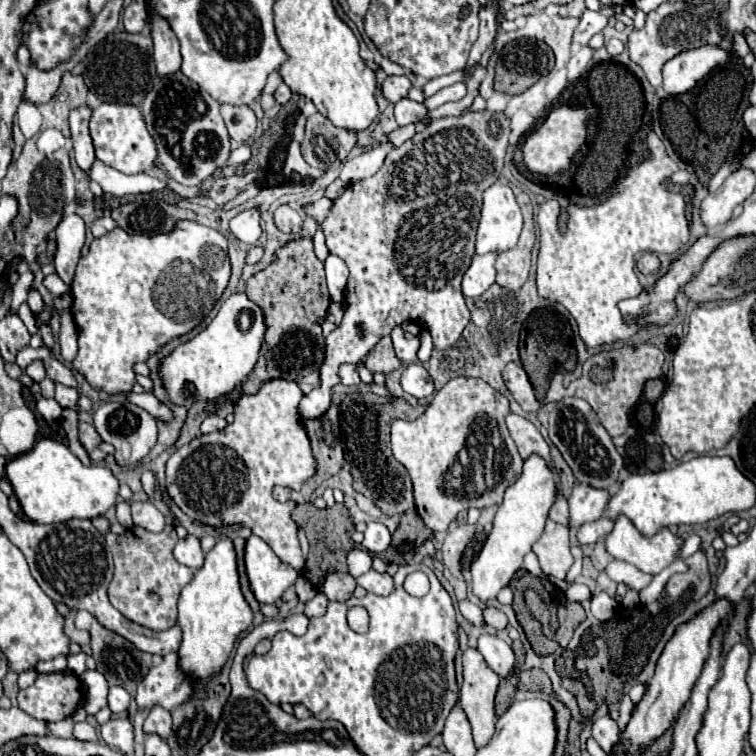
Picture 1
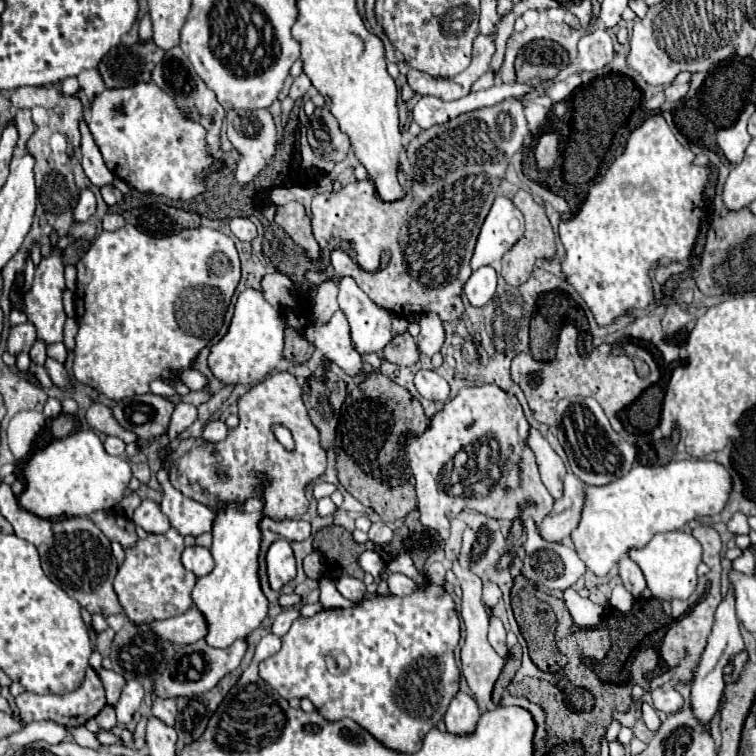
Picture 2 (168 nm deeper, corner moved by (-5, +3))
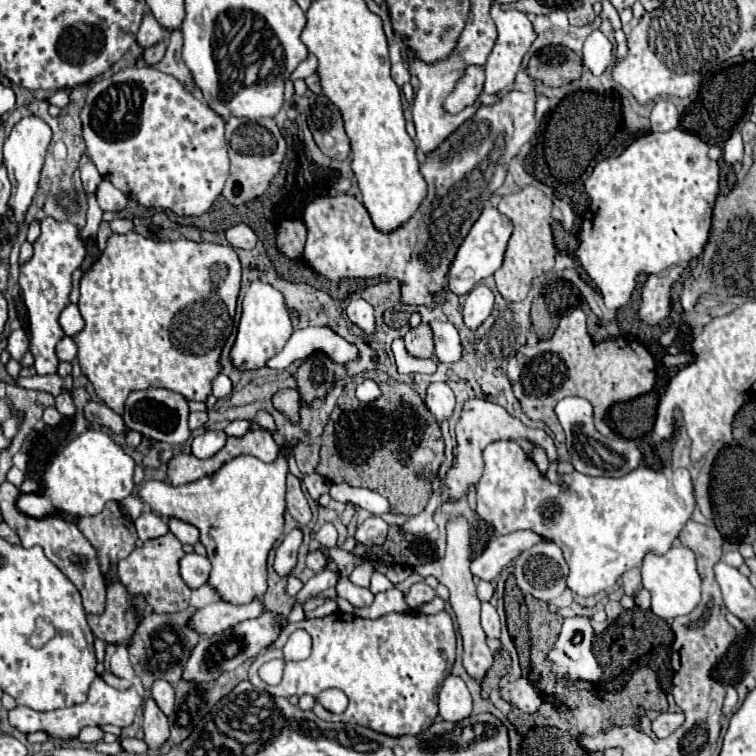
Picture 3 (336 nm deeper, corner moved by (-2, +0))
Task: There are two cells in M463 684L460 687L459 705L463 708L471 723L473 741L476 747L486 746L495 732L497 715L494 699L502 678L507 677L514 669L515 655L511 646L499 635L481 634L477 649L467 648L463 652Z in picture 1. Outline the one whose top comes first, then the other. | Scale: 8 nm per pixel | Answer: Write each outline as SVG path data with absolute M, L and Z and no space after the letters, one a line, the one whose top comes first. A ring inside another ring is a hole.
M481 634L477 650L481 652L489 668L496 672L499 677L507 677L514 669L515 655L513 650L499 635Z
M467 648L463 652L463 684L460 687L459 705L463 708L467 718L471 723L473 741L476 747L486 746L495 732L497 715L494 707L494 699L497 693L501 677L489 668L481 652L475 648Z

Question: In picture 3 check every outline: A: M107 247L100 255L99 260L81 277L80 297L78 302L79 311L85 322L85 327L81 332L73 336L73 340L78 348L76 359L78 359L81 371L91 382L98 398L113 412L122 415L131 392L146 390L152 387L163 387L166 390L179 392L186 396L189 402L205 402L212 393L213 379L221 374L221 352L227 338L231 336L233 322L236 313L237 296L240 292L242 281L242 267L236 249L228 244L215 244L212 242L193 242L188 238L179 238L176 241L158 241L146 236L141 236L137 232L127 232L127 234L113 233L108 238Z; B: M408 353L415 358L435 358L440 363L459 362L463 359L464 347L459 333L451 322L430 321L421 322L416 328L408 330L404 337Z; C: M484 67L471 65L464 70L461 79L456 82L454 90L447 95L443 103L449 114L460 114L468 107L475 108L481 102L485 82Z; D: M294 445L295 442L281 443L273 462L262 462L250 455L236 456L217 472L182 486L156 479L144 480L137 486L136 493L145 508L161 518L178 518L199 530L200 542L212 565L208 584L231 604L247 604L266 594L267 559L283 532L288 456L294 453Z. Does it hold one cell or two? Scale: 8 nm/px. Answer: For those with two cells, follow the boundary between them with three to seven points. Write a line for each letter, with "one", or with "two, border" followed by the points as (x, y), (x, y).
A: one
B: two, border (428, 322), (434, 343), (434, 357)
C: one
D: one

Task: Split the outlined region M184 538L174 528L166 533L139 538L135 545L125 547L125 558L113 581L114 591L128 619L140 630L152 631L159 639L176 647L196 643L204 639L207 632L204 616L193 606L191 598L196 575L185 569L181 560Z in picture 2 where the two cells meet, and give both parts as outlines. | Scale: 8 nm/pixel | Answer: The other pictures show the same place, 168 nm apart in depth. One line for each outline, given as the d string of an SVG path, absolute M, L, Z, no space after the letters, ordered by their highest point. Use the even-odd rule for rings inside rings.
M170 528L166 533L149 534L145 539L139 538L135 545L125 547L125 558L122 560L122 564L119 564L113 586L125 615L134 624L176 617L193 607L191 593L197 578L192 571L185 569L184 564L182 564L181 555L185 548L184 538L177 529Z
M194 606L182 615L150 623L139 623L137 627L142 631L154 632L159 639L168 641L176 647L196 643L204 639L207 632L204 616Z

